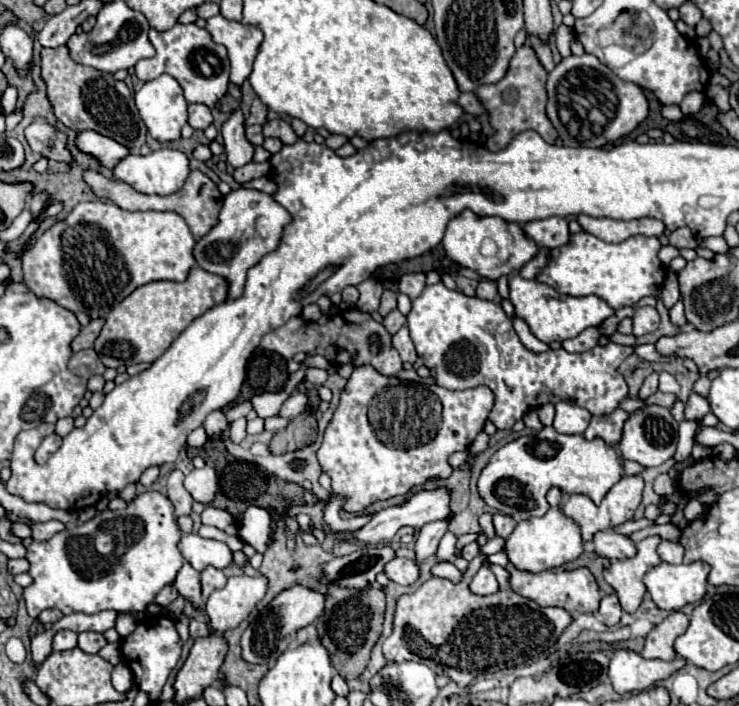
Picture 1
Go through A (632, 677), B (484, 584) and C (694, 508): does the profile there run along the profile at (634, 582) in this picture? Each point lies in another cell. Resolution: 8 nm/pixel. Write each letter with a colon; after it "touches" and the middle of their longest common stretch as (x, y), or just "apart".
A: apart
B: apart
C: apart

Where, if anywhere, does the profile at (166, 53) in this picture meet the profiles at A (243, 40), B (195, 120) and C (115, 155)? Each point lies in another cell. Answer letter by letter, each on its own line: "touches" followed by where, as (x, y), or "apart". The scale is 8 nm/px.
A: touches (225, 49)
B: touches (201, 103)
C: apart

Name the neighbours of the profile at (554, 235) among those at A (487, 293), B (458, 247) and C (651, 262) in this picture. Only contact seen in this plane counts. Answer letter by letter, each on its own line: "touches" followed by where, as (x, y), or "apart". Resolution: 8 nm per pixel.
A: apart
B: touches (529, 237)
C: touches (563, 244)

